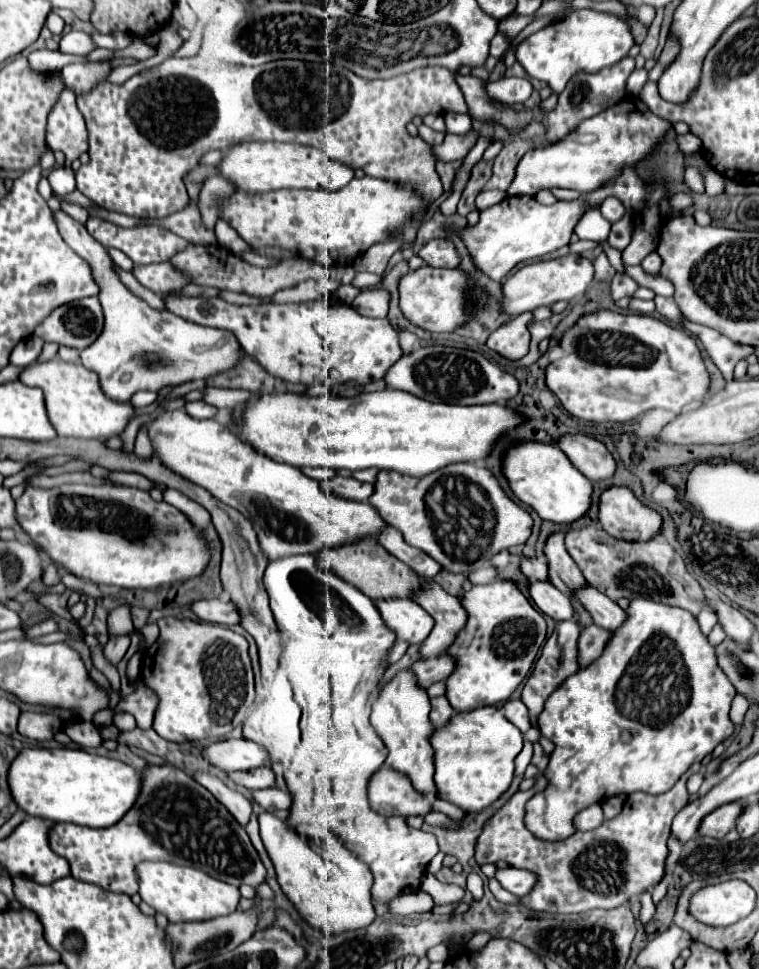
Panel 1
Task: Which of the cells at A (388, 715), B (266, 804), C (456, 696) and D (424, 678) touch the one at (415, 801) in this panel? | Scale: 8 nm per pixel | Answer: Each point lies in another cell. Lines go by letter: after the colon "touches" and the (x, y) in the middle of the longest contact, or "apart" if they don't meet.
A: touches (409, 780)
B: apart
C: apart
D: apart

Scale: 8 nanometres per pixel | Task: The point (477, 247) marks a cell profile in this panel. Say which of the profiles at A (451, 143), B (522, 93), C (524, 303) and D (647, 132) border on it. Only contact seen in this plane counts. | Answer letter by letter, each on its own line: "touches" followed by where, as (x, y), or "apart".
A: apart
B: apart
C: touches (535, 260)
D: touches (607, 182)

